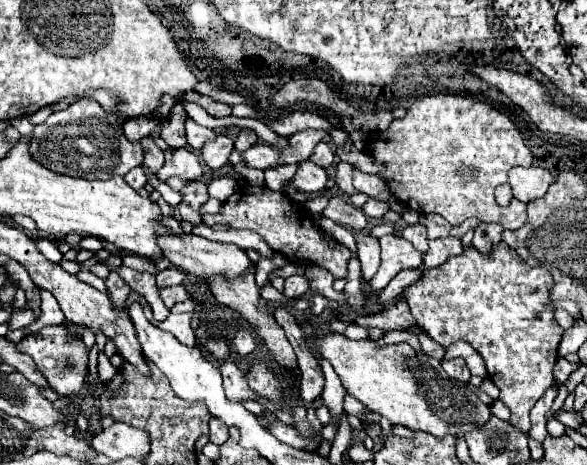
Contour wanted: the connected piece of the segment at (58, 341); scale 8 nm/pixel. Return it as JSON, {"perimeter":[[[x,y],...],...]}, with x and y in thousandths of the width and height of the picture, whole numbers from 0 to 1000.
{"perimeter":[[[89,699],[89,703],[75,703],[65,716],[44,720],[34,738],[31,738],[31,755],[51,763],[65,789],[65,798],[82,815],[85,832],[109,854],[129,849],[147,811],[150,811],[150,755],[147,742],[140,738],[136,725],[119,720],[116,703],[102,703],[102,699]]]}

